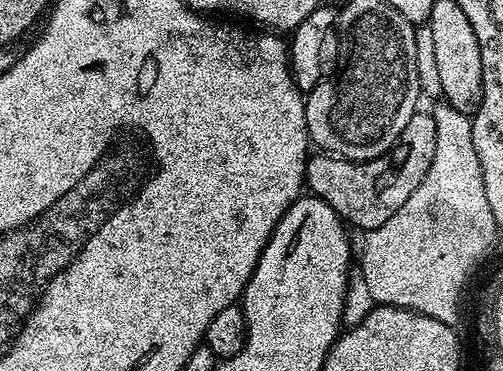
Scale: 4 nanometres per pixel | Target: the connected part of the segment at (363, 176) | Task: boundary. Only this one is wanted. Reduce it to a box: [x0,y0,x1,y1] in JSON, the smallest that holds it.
[306,111,437,230]

